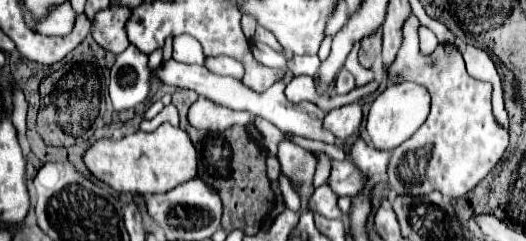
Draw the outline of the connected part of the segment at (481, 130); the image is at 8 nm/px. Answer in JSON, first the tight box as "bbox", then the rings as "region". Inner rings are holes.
{"bbox":[387,16,509,198],"region":[[[411,16],[403,26],[403,46],[391,66],[391,74],[425,86],[431,94],[431,114],[423,126],[393,150],[387,182],[391,194],[429,194],[439,190],[443,196],[461,198],[473,190],[501,162],[509,134],[501,130],[491,114],[493,86],[467,74],[457,46],[439,44],[429,56],[419,54],[417,18]]]}

